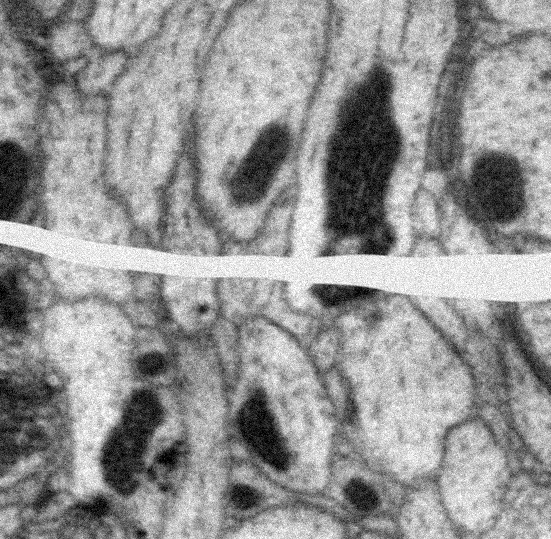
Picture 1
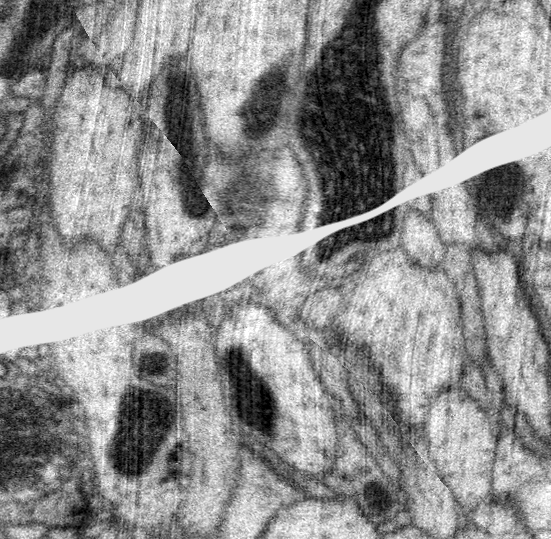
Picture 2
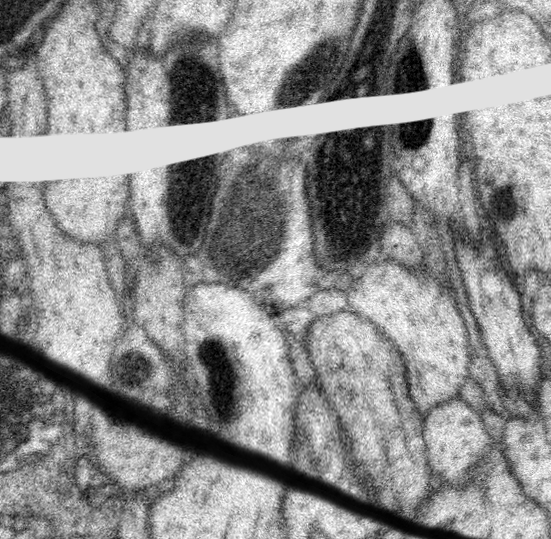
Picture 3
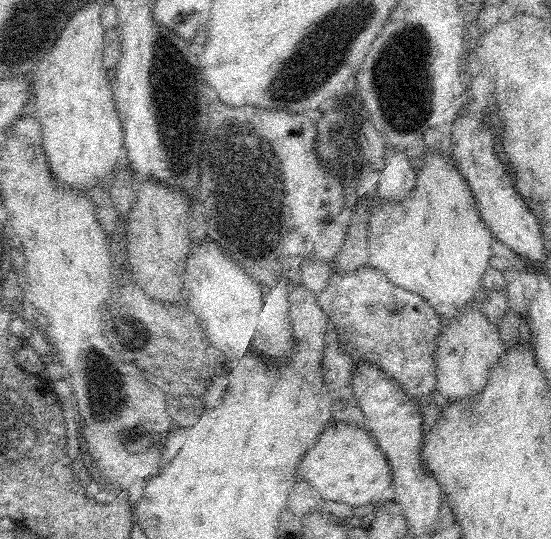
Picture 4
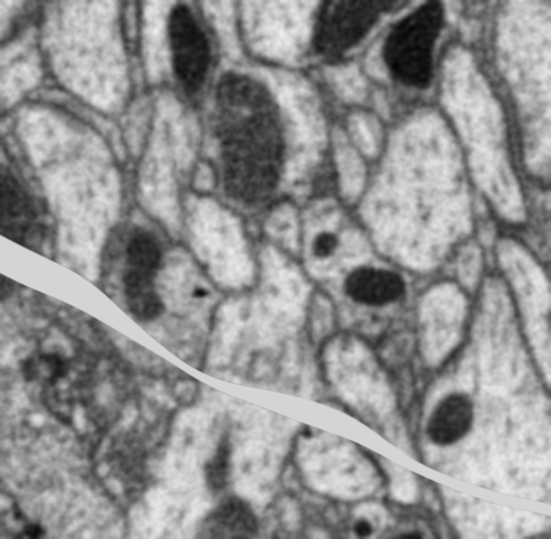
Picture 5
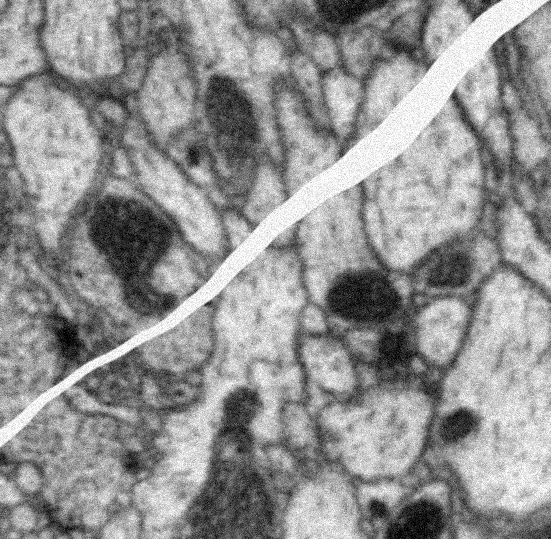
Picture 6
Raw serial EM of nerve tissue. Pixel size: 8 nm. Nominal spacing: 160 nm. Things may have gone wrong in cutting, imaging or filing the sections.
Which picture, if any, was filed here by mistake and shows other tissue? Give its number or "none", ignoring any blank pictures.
none

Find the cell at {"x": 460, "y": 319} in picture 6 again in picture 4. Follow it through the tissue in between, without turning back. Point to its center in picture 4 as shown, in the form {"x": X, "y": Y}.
{"x": 470, "y": 347}

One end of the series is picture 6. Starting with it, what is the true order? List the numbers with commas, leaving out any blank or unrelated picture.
6, 5, 4, 3, 2, 1

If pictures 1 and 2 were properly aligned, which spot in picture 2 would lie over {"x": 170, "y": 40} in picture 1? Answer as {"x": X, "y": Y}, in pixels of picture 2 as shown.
{"x": 157, "y": 39}

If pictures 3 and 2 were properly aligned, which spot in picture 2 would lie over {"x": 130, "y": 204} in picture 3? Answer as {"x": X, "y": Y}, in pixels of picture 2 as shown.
{"x": 137, "y": 170}

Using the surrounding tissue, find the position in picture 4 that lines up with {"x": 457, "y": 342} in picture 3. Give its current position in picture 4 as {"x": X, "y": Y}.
{"x": 481, "y": 285}

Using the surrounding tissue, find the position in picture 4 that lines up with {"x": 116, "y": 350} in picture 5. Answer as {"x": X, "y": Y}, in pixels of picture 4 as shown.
{"x": 109, "y": 354}

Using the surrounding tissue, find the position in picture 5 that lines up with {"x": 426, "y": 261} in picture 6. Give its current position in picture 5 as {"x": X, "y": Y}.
{"x": 417, "y": 231}

